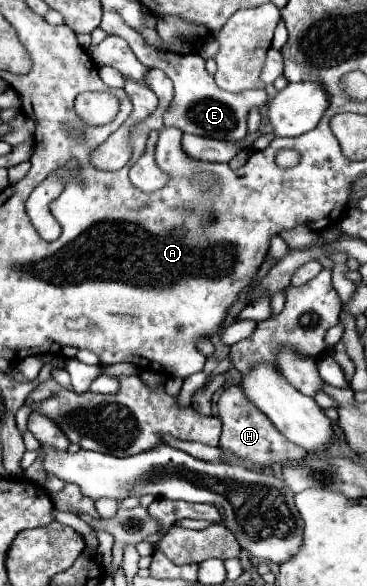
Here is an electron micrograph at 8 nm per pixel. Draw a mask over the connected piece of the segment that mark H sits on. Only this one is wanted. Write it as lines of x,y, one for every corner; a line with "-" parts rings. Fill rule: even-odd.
241,386
225,388
217,402
217,408
219,408
219,418
223,422
219,446
225,450
231,450
237,458
249,460
261,468
269,468
273,464
287,464
287,462
301,460
307,456
307,452
303,448
287,442
287,438
283,438
283,434
279,434
279,430
275,430
273,422
263,412
259,412
259,408
255,408
255,406
251,406
251,402
247,402
247,396
243,394

